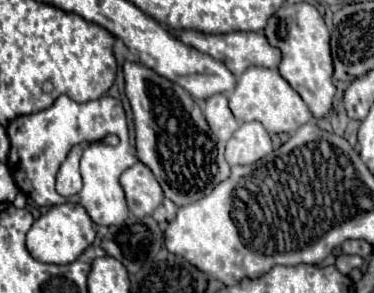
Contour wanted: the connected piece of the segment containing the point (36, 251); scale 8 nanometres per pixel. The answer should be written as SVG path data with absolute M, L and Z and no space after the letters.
M73 203L51 207L31 225L27 233L29 253L41 263L57 263L57 265L73 263L93 241L95 241L95 225L91 223L91 217L87 215L87 211L83 211L83 207Z

